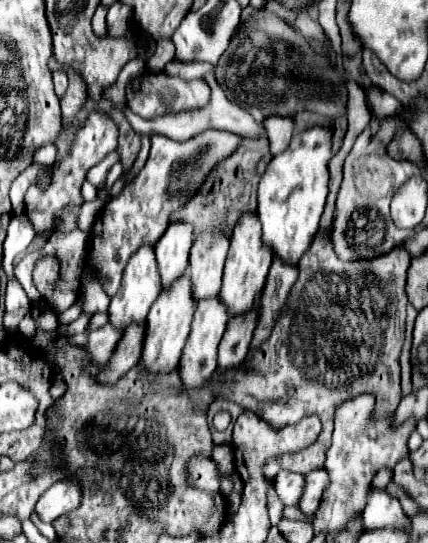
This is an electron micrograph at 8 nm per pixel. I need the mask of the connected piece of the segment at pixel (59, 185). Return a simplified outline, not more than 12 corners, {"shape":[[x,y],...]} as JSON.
{"shape":[[92,112],[46,188],[30,186],[26,216],[36,236],[54,232],[84,204],[92,166],[118,146],[118,128]]}

